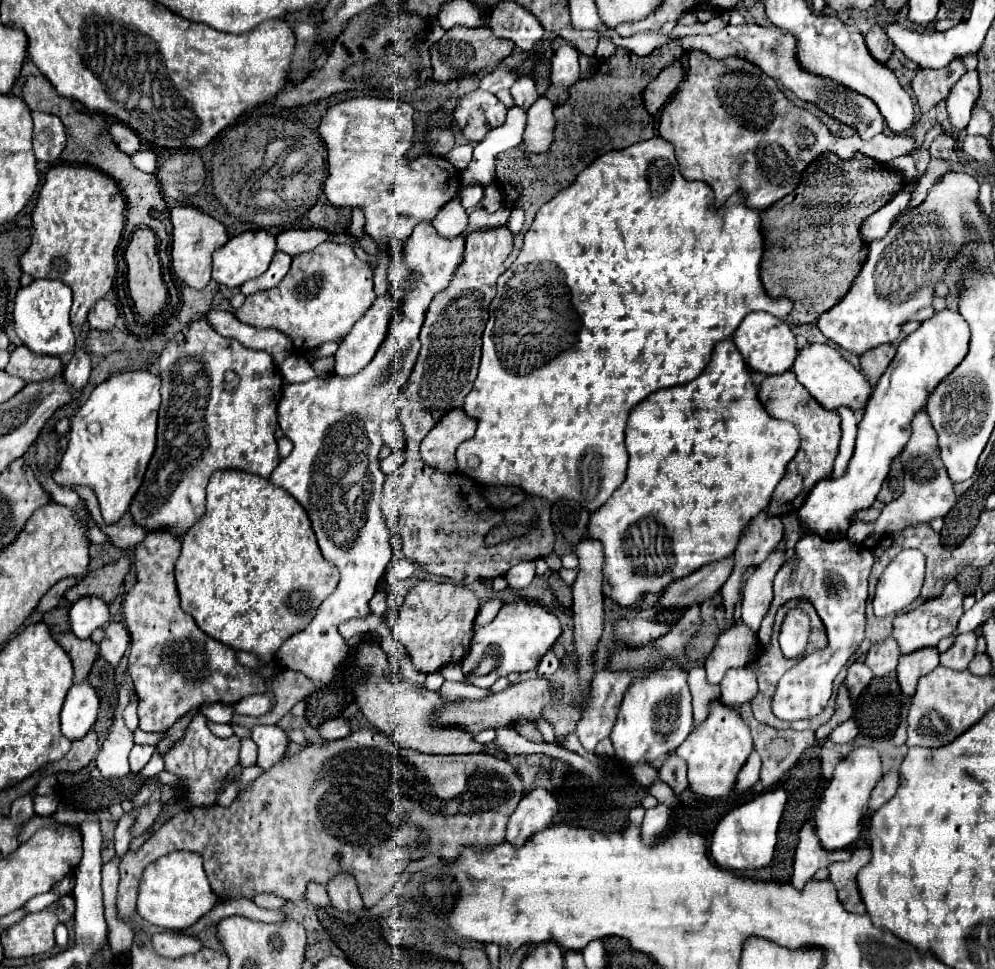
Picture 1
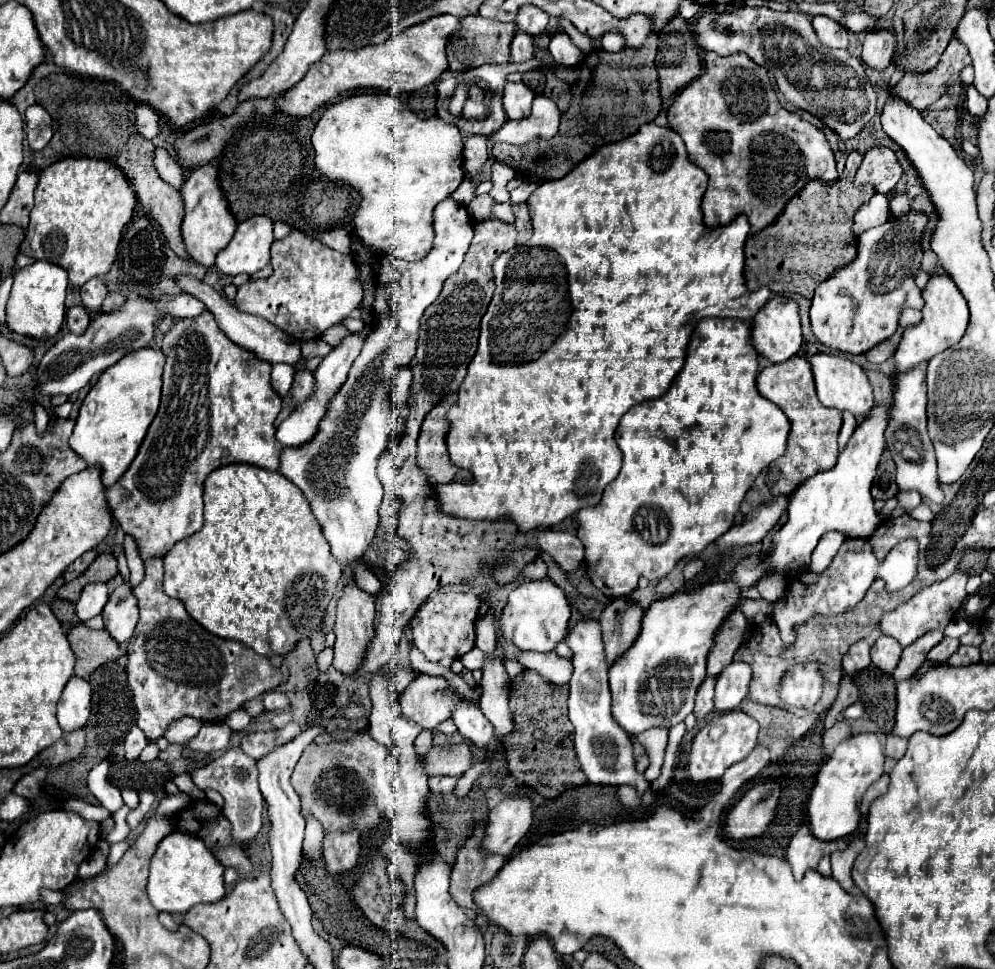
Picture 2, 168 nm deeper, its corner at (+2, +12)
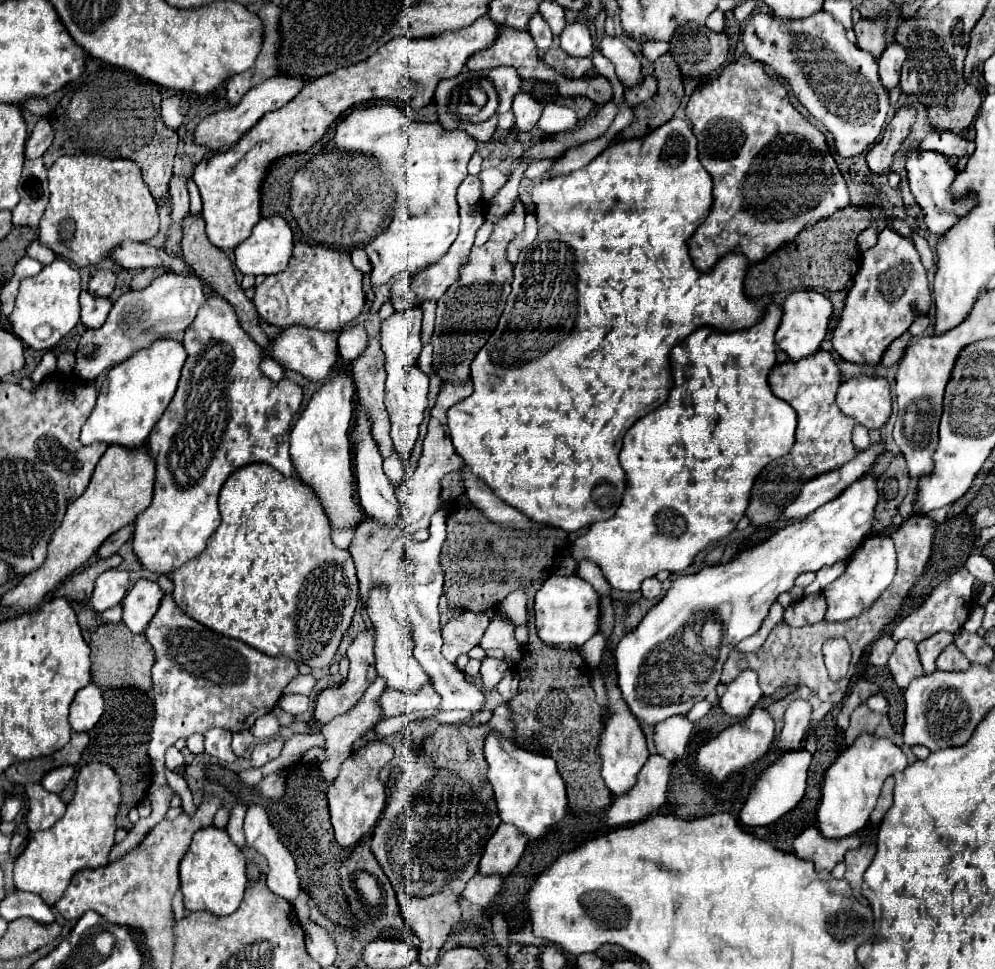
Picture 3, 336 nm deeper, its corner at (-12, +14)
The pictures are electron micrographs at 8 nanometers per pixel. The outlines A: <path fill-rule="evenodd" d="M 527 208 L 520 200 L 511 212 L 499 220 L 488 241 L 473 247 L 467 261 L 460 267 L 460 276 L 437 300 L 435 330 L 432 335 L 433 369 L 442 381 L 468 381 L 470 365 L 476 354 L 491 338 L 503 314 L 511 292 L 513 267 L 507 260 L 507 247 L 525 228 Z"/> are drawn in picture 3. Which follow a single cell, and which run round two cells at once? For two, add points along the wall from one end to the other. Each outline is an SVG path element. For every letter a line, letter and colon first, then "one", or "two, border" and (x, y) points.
A: one

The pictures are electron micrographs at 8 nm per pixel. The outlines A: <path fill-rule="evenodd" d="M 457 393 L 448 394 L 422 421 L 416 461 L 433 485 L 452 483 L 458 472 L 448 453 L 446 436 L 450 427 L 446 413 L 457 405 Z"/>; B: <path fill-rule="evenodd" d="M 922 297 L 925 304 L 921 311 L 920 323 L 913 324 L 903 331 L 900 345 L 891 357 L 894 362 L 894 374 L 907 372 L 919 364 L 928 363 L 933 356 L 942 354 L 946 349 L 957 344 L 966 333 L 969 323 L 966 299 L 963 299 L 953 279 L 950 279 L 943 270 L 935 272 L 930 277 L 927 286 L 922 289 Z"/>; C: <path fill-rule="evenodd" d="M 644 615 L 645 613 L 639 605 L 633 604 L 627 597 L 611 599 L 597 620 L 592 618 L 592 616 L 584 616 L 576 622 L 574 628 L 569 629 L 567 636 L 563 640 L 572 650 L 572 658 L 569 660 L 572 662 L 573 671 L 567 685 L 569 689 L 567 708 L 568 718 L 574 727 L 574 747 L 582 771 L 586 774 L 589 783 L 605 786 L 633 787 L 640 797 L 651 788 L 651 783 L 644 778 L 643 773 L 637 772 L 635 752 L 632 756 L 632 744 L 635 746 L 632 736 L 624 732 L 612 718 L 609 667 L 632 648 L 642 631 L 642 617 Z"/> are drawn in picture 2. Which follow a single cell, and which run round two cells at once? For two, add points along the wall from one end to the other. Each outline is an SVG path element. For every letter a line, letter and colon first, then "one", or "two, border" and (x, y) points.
A: one
B: one
C: two, border (597, 619), (600, 626), (604, 659), (609, 666)

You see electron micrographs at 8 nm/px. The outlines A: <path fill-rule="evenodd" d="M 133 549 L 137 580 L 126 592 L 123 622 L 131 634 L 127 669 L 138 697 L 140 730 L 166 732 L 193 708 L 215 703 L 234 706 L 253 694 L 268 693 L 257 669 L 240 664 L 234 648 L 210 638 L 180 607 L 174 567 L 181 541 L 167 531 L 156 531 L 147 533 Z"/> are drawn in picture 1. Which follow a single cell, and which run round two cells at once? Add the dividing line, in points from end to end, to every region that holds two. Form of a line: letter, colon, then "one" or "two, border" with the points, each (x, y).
A: one

